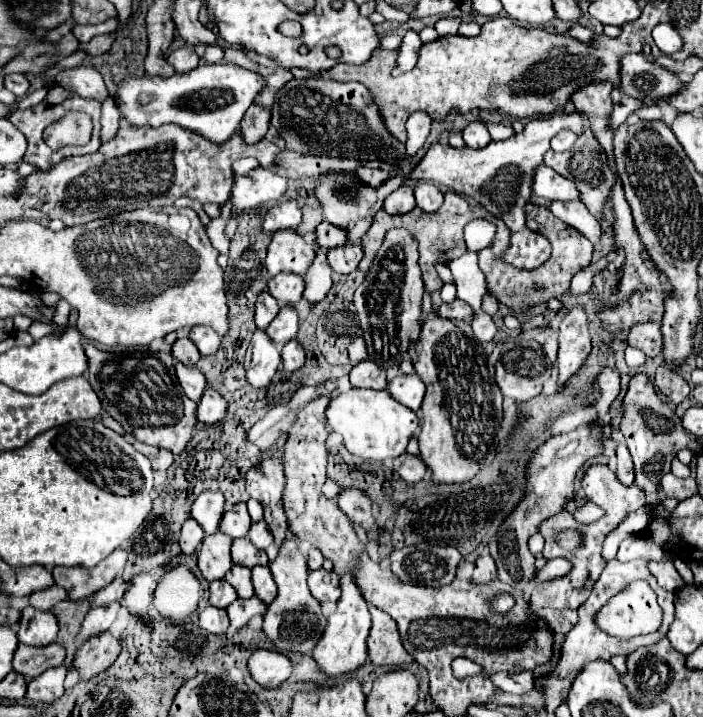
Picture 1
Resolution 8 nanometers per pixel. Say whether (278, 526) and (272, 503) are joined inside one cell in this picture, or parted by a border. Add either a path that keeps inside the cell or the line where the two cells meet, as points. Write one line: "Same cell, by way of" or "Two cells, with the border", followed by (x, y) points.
Same cell, by way of (277, 515)

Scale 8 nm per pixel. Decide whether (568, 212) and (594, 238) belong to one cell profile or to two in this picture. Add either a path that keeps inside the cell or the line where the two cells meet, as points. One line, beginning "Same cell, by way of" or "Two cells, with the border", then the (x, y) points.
Same cell, by way of (583, 223)

